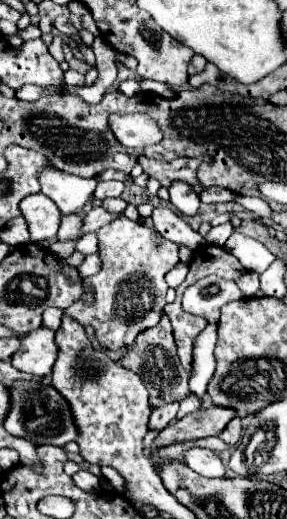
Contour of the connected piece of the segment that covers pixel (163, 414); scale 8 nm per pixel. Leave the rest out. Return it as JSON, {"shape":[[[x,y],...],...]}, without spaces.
{"shape":[[[172,402],[172,404],[166,404],[164,408],[154,408],[152,414],[150,414],[150,422],[148,422],[148,432],[152,430],[164,430],[174,418],[176,418],[176,412],[178,412],[178,402]]]}

